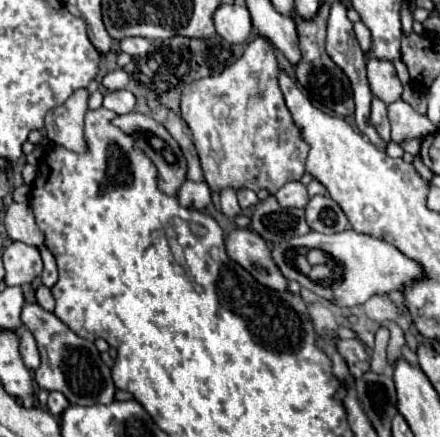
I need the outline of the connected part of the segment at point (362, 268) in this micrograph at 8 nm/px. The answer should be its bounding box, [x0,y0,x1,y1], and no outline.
[270,230,422,306]

